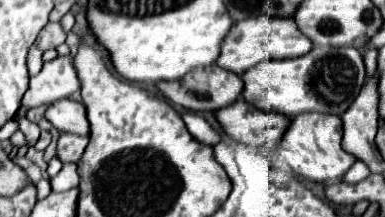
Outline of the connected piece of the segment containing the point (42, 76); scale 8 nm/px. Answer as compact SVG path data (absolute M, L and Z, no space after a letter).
M58 56L50 62L44 62L40 74L30 78L30 88L26 90L22 104L36 108L58 98L68 98L78 90L80 80L72 64L72 56Z

